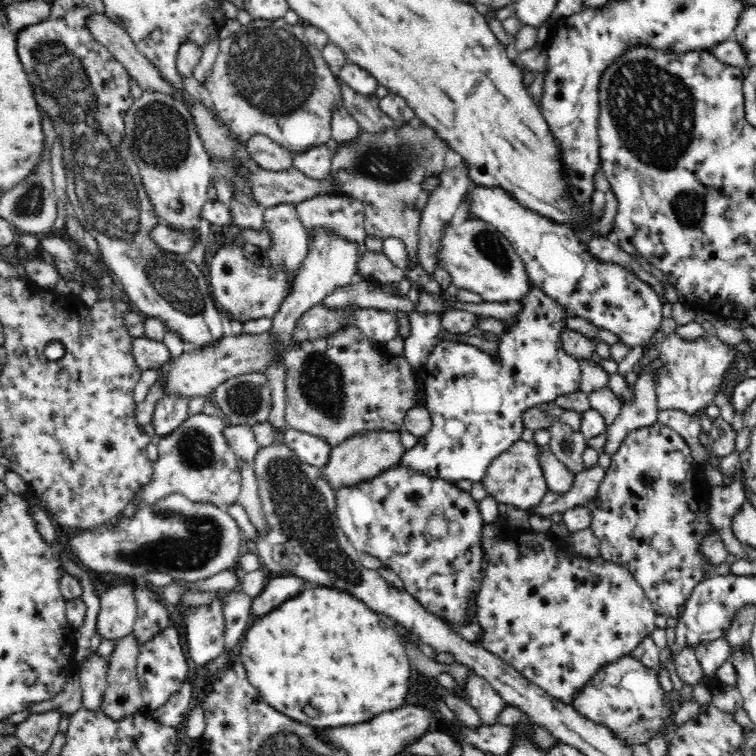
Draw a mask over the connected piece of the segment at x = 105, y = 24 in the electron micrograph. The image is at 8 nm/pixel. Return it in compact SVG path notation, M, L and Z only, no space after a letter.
M91 11L86 16L86 28L95 42L106 46L106 49L122 63L129 75L136 79L136 83L146 90L146 88L153 88L153 90L161 90L164 94L172 95L180 101L180 98L175 94L174 89L163 81L163 77L159 71L147 61L146 56L141 54L132 41L132 38L118 26L112 22L105 13Z

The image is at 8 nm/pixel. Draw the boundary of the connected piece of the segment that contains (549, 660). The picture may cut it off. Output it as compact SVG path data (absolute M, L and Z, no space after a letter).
M488 523L482 533L483 553L488 555L488 561L484 565L486 574L481 578L481 586L476 594L476 613L474 621L484 628L484 649L488 650L494 657L500 658L510 668L518 671L520 675L528 679L532 684L544 689L548 695L554 697L556 701L570 705L576 700L577 694L594 680L594 676L610 665L616 665L623 658L628 658L641 645L646 637L650 637L654 630L654 620L657 614L652 608L651 602L646 598L644 590L638 585L634 576L626 567L620 566L605 560L603 557L596 559L586 559L573 555L564 544L554 544L549 534L538 532L523 532L520 538L516 534L510 535L506 540L499 540L492 523Z

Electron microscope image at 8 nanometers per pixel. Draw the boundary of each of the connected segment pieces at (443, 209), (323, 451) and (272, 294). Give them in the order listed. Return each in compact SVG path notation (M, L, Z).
M461 162L454 171L443 171L441 173L442 186L433 190L432 197L428 199L427 205L421 213L421 221L418 230L418 253L419 262L428 271L433 272L436 264L439 262L437 257L439 248L441 247L442 237L445 228L450 224L450 220L454 218L454 212L458 210L458 206L464 200L465 194L472 188L473 184L467 177L467 166Z
M288 429L285 432L283 443L299 461L321 470L326 466L333 449L326 440L294 429Z
M241 229L228 244L220 246L212 255L210 263L210 286L214 298L227 310L232 319L246 323L259 318L273 318L283 303L288 288L288 277L284 271L274 267L266 268L264 263L254 264L244 254L244 244L250 242L262 249L268 248L270 235L268 231L251 231Z

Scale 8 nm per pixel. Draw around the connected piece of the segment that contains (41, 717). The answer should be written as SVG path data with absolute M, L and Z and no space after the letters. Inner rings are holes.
M32 711L29 717L17 724L15 736L32 750L45 753L54 736L64 727L65 720L66 715L60 711Z

